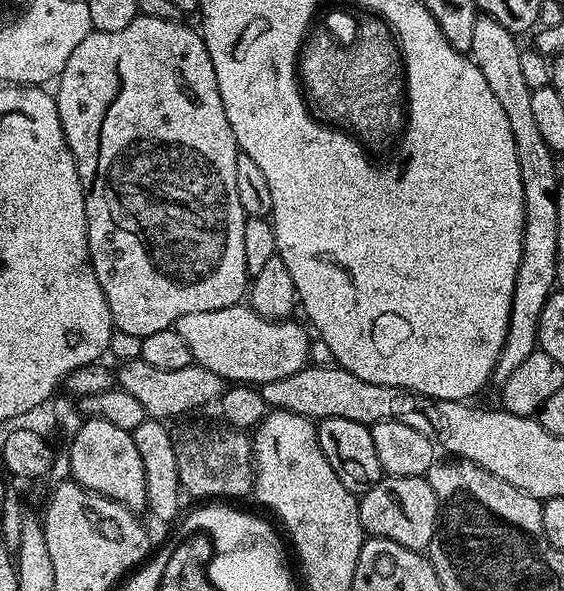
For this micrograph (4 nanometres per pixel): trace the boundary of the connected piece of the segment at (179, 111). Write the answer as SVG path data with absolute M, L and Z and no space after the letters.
M137 16L126 28L121 28L121 32L101 32L100 30L89 33L77 48L73 49L73 54L69 56L68 63L64 70L57 77L59 91L54 91L53 97L59 109L59 119L63 135L67 141L67 146L71 149L71 154L75 158L75 167L79 173L79 179L85 192L85 212L87 213L87 243L91 253L91 267L97 276L97 284L101 284L101 292L109 304L111 313L111 325L115 330L129 332L129 336L137 336L145 339L153 336L153 332L170 330L174 327L181 316L189 316L189 312L213 312L217 308L229 308L240 305L244 301L249 290L249 275L245 264L245 215L241 208L241 200L237 200L237 156L241 153L237 140L233 136L233 128L229 124L229 116L225 116L225 104L221 104L221 92L217 88L217 72L213 72L213 60L209 60L209 52L203 43L203 35L198 29L186 26L183 20L174 18L154 18L153 16Z

